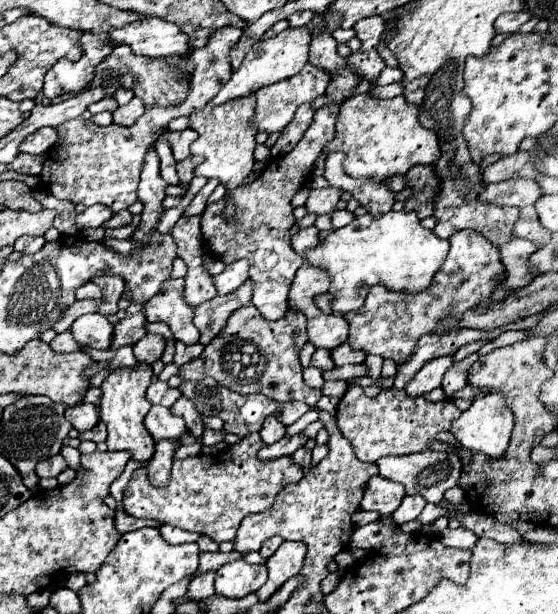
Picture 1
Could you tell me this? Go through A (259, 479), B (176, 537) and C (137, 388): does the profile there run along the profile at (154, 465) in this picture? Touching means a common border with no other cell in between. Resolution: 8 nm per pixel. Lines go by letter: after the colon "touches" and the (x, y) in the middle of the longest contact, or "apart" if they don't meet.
A: touches (164, 483)
B: apart
C: touches (154, 452)

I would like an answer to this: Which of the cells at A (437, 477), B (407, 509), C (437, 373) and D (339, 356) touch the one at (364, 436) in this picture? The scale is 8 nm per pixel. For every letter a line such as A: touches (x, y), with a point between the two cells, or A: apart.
A: touches (401, 455)
B: apart
C: touches (411, 397)
D: apart

